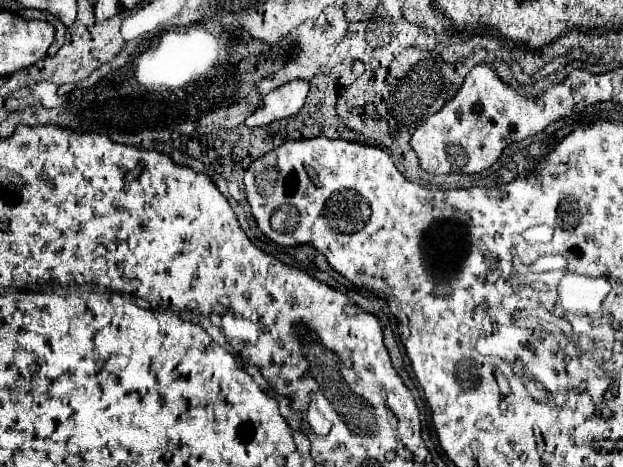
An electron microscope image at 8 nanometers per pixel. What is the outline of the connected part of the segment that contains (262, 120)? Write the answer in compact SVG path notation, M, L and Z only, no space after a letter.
M291 81L283 87L273 89L261 101L253 115L247 117L247 127L263 127L279 119L293 117L301 111L305 97L309 93L309 81Z

